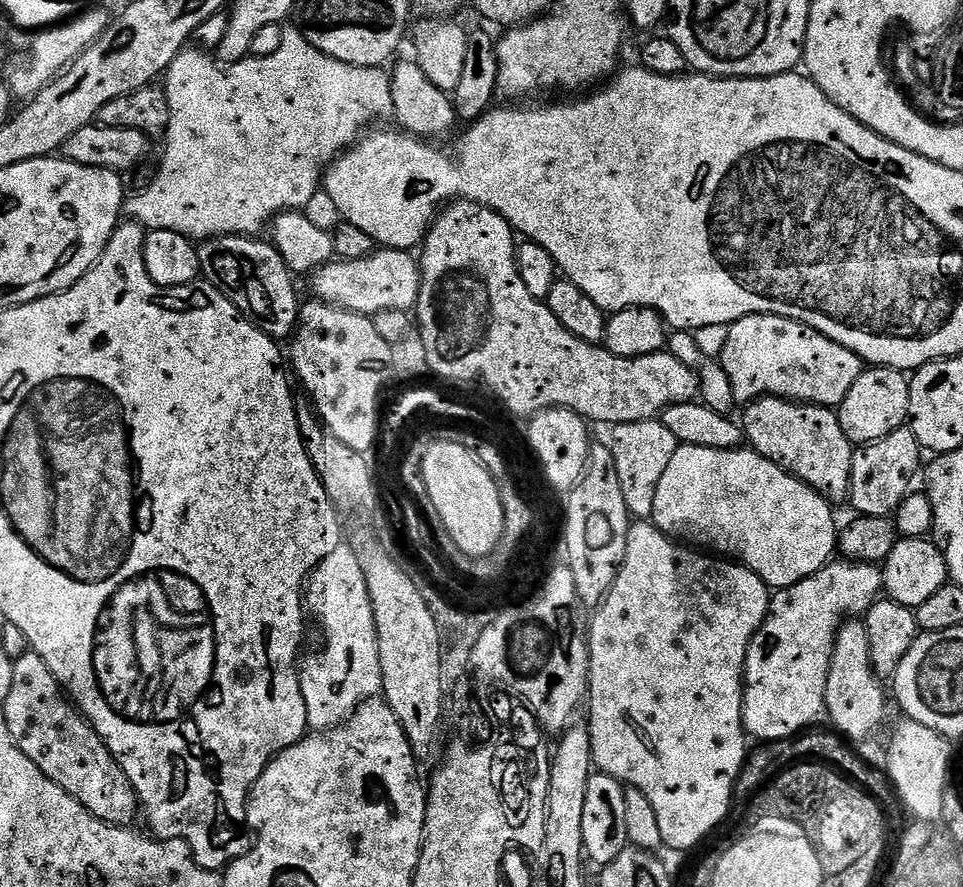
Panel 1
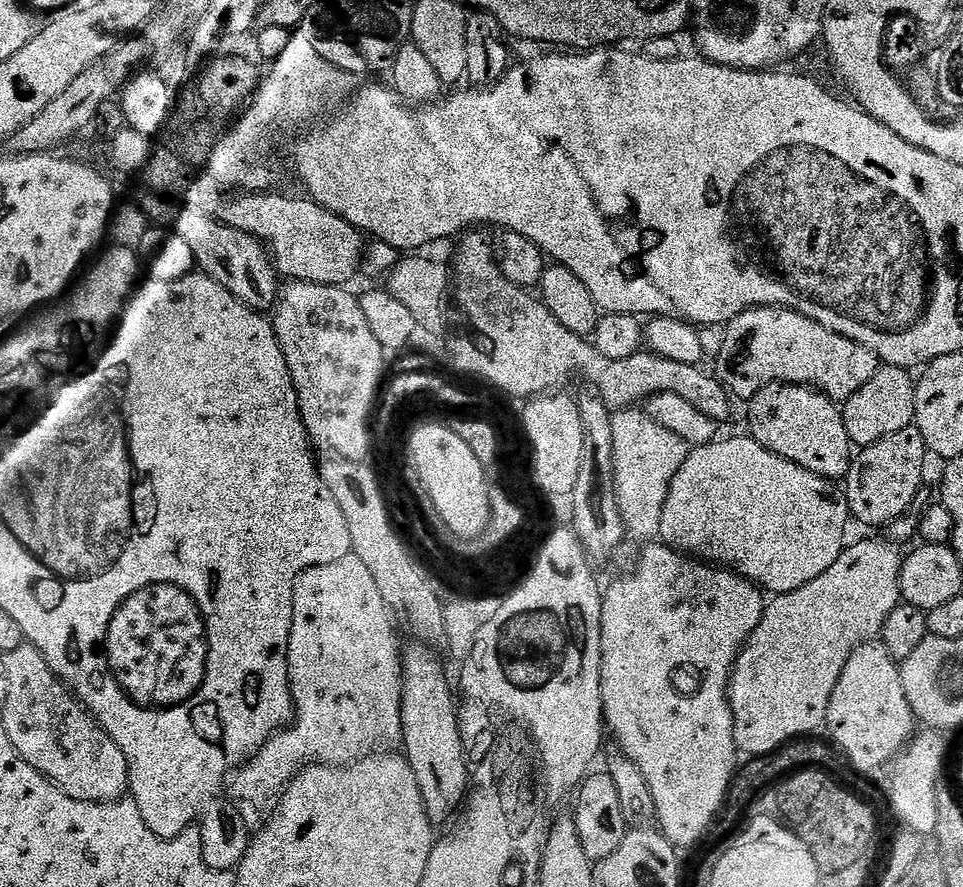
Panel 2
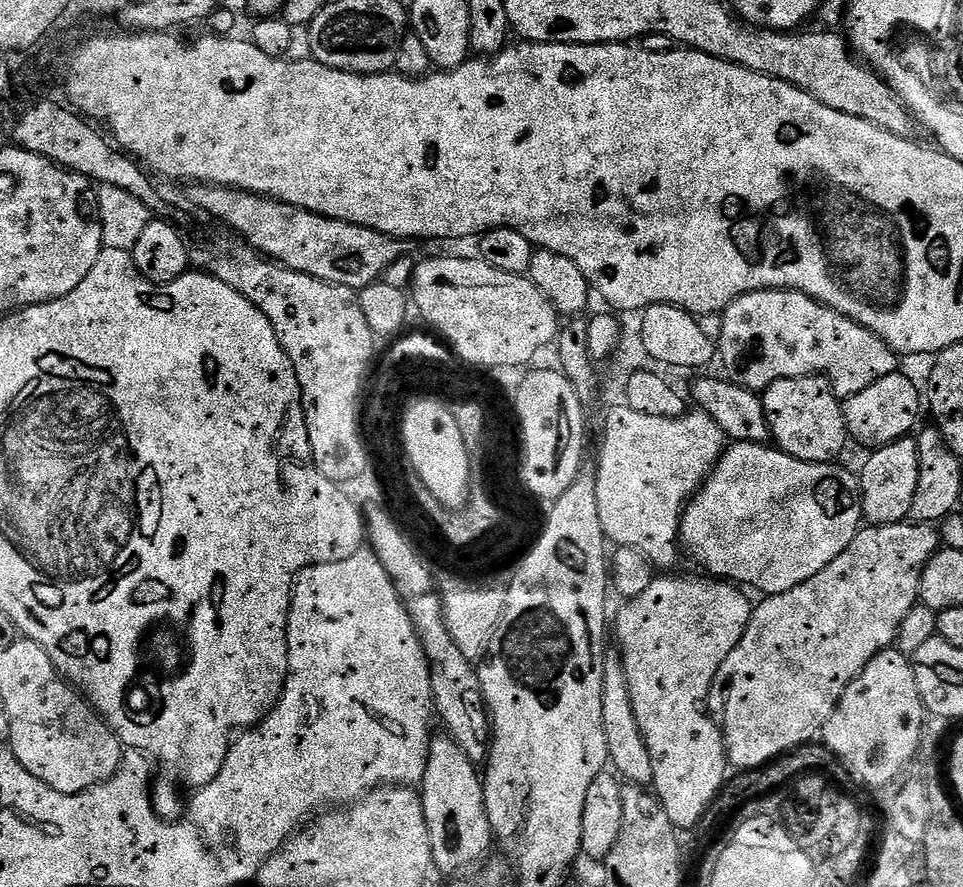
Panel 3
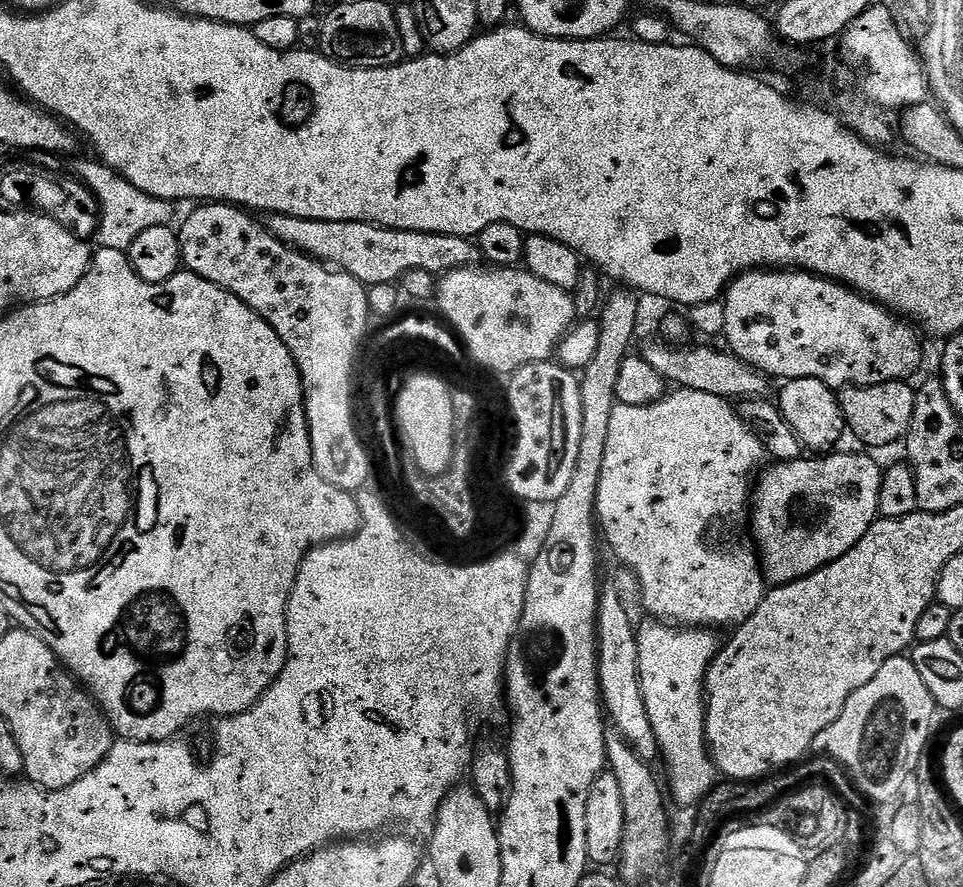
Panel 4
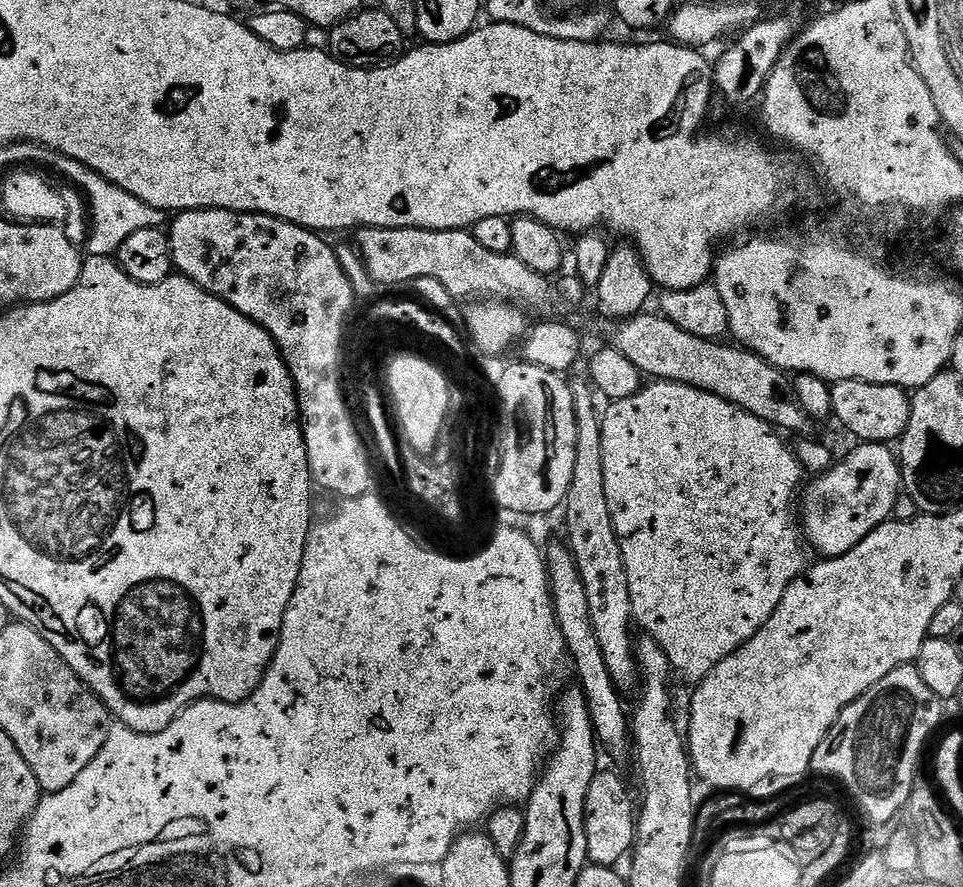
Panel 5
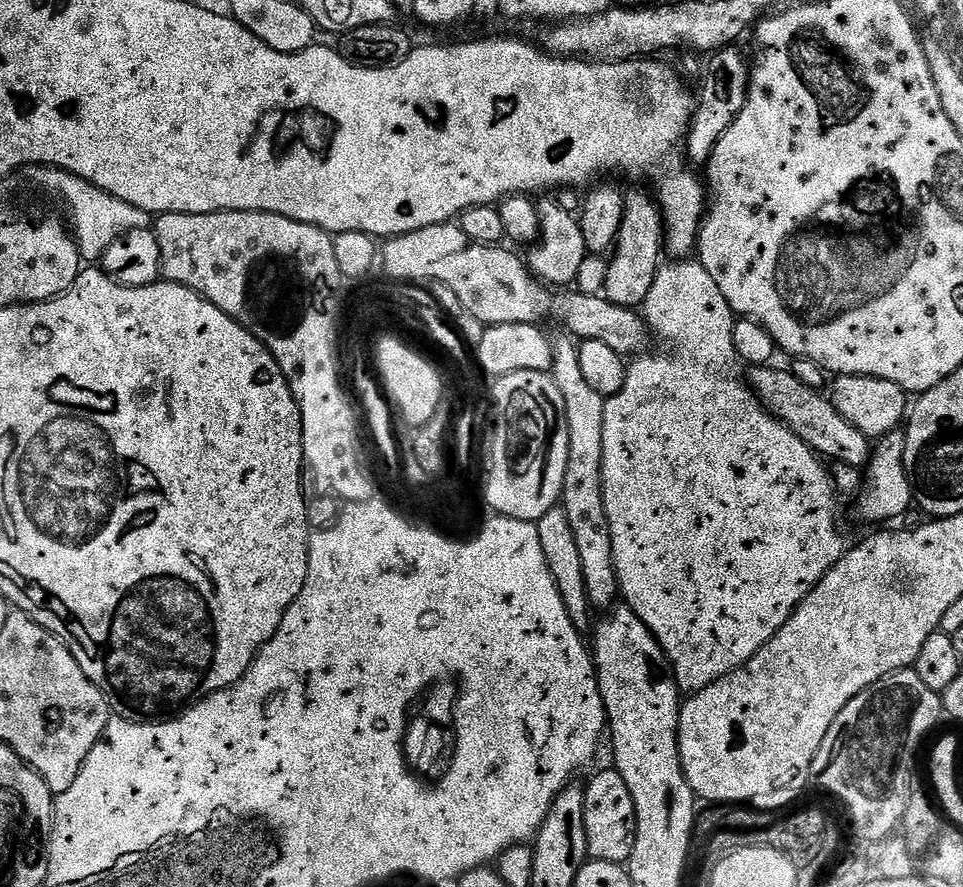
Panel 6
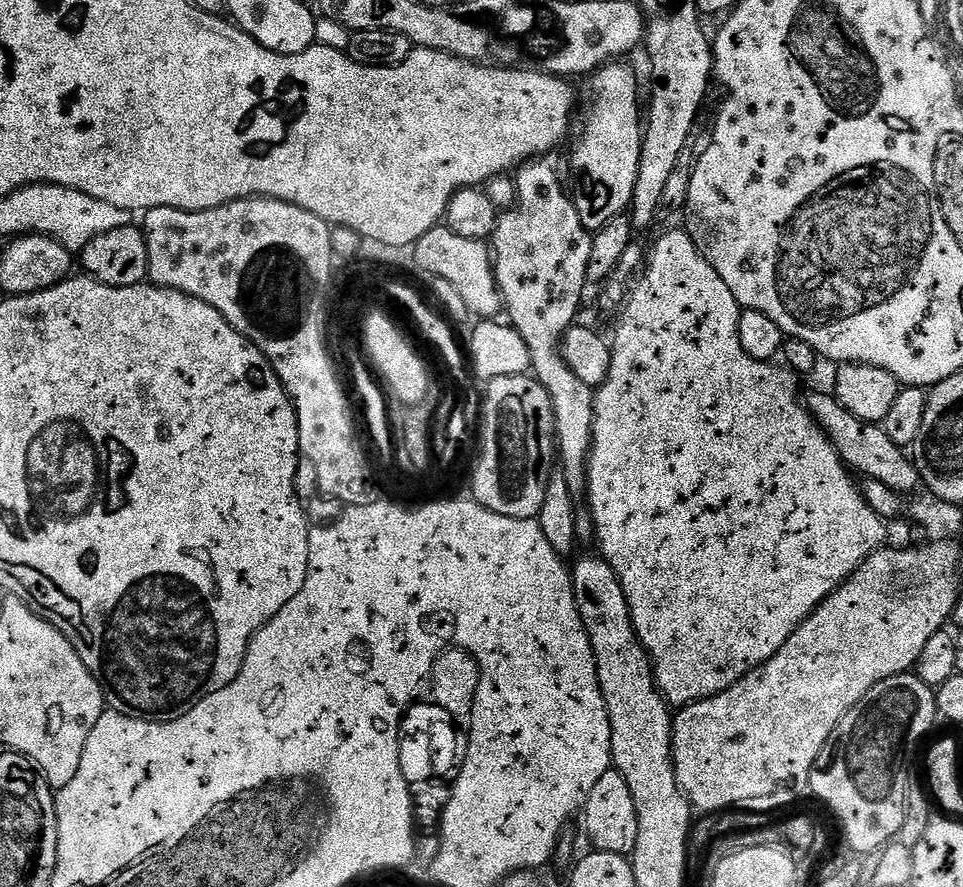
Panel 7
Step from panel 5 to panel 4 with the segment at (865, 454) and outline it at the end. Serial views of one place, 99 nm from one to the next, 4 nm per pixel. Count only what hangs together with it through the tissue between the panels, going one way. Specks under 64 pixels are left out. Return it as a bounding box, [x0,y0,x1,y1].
[750,451,882,587]

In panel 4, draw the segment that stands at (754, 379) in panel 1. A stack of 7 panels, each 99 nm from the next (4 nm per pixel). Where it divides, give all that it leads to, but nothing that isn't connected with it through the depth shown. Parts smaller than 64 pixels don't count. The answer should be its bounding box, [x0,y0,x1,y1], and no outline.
[722,270,924,390]

